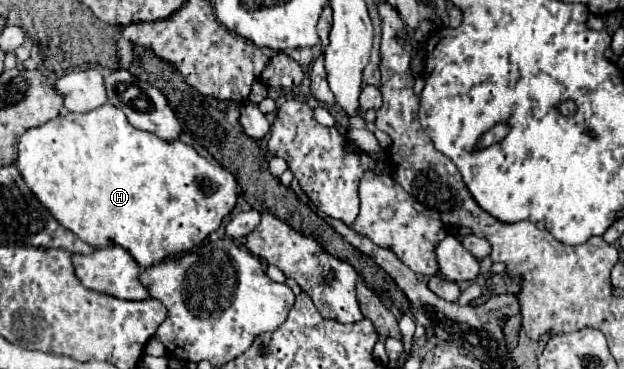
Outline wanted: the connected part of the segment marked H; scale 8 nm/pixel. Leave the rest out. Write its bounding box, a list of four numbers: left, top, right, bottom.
[16,104,238,268]

